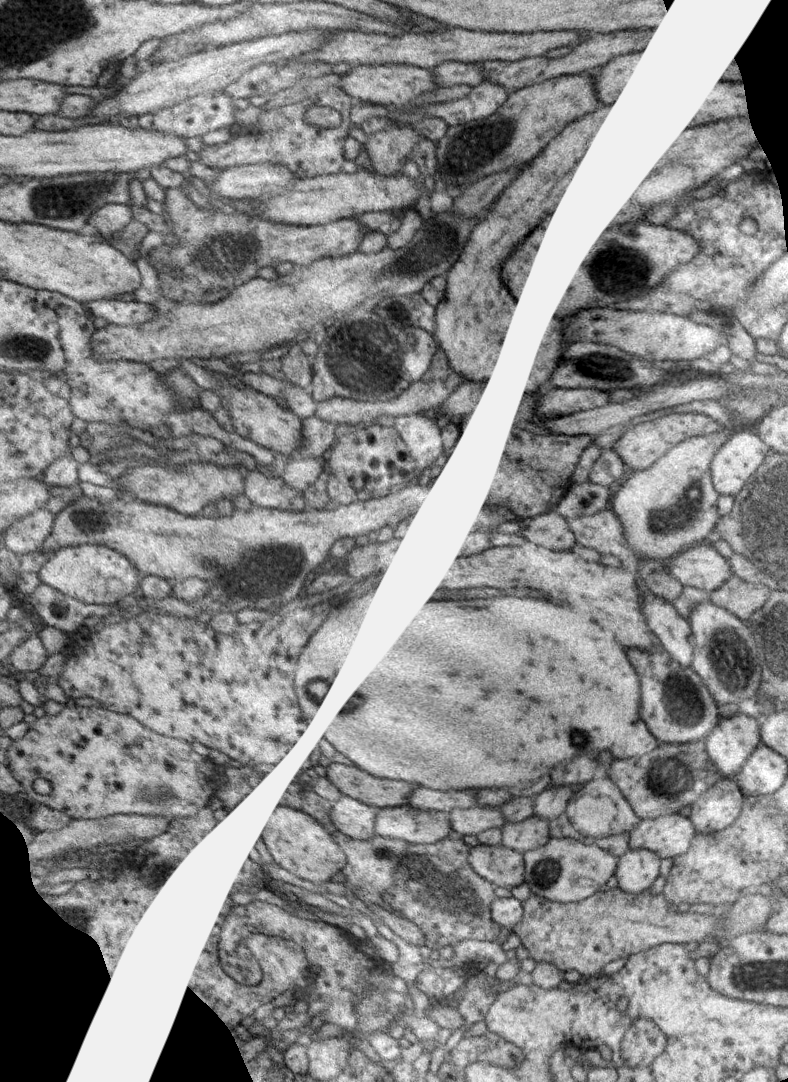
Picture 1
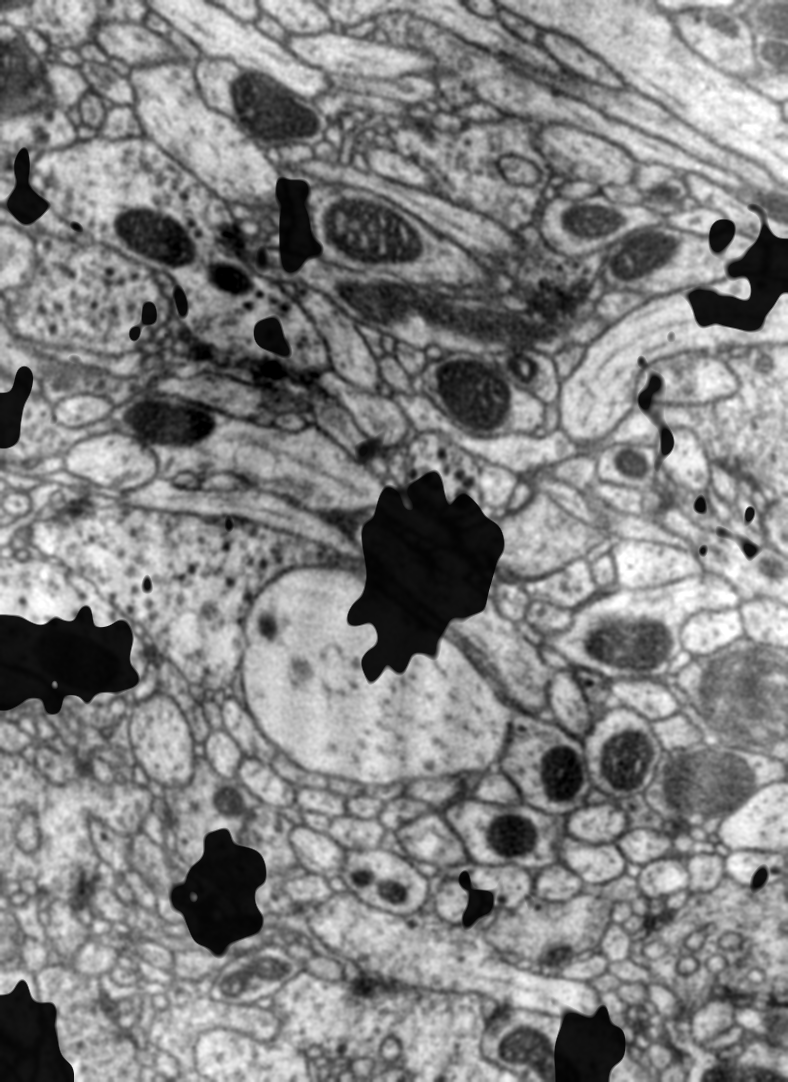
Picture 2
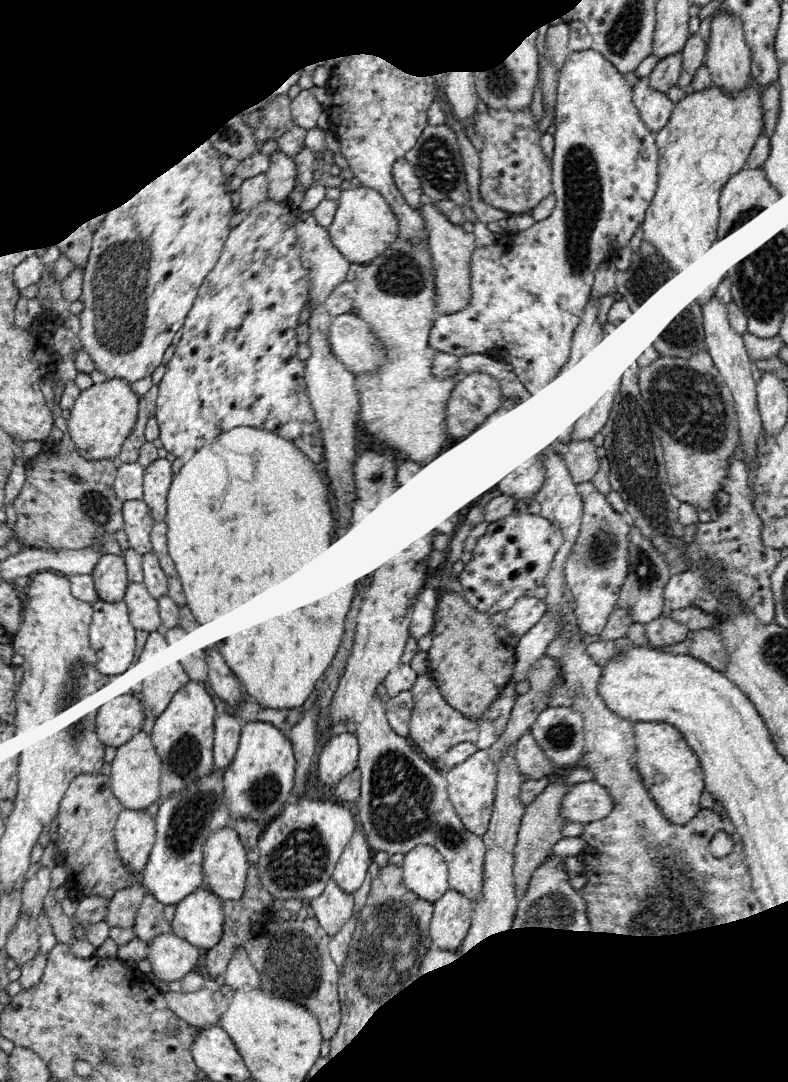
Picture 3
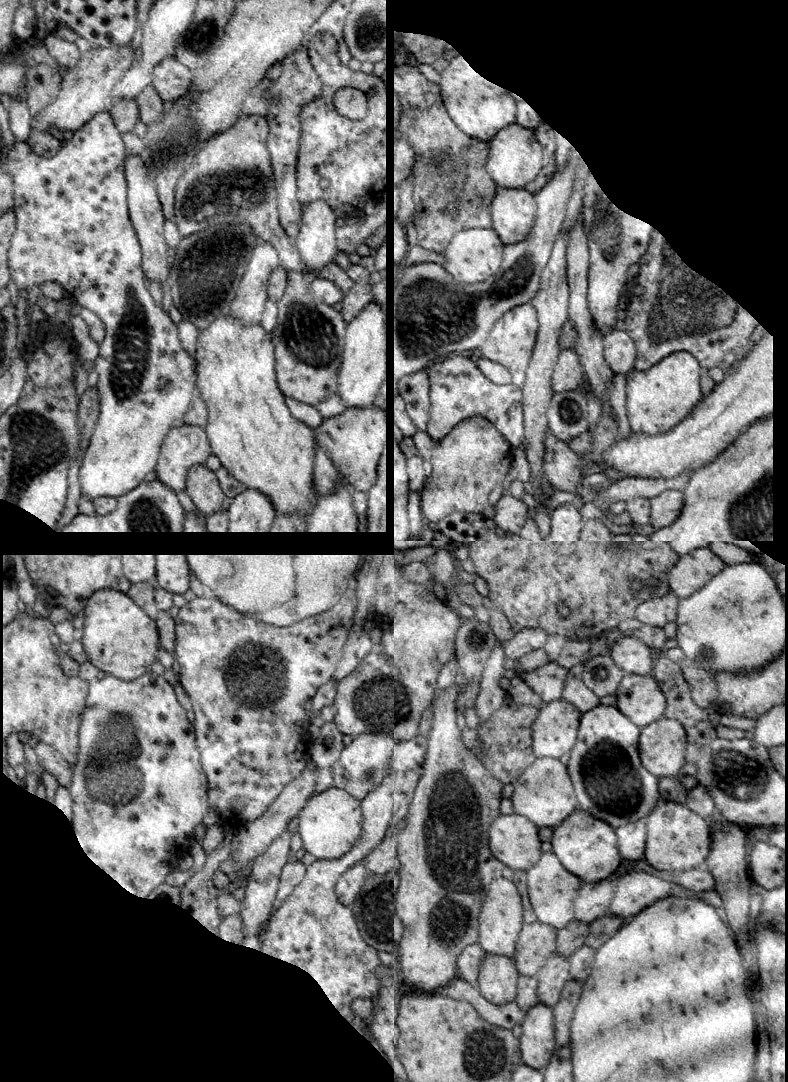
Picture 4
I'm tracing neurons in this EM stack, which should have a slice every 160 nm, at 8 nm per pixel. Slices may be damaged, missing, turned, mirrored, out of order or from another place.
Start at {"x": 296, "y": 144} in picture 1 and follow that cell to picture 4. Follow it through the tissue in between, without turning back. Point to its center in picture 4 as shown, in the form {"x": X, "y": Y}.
{"x": 357, "y": 156}

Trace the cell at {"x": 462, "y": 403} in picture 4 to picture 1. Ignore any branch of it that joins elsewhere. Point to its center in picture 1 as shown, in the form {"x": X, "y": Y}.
{"x": 584, "y": 499}

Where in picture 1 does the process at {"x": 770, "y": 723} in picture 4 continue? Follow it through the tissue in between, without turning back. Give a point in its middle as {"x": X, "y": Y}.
{"x": 744, "y": 601}

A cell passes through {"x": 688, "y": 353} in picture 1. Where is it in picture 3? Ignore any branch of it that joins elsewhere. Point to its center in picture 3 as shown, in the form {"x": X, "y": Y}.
{"x": 587, "y": 804}

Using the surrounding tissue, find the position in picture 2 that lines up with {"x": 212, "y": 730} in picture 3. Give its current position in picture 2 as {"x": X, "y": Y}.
{"x": 492, "y": 801}

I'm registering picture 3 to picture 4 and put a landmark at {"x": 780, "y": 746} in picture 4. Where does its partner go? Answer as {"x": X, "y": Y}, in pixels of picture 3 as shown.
{"x": 338, "y": 897}

